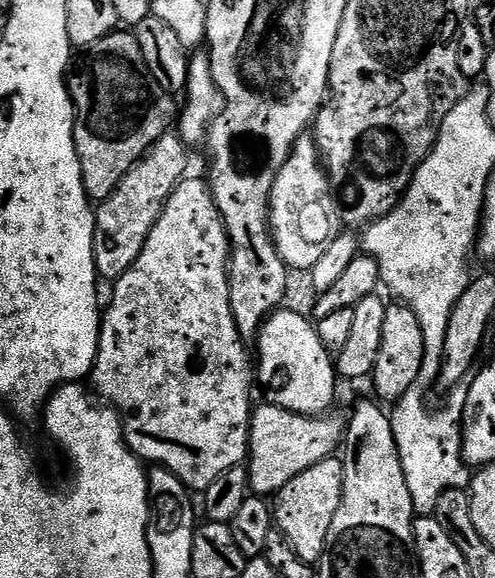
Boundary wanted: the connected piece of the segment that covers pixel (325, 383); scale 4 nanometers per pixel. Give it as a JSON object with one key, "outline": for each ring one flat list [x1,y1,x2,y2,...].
{"outline":[[282,307,272,313,255,338,255,377,261,380,264,400,268,404,278,405,292,413,302,413,305,417,319,417,332,410,329,408,337,393,339,374,334,358,319,339,316,324,308,316,305,318,289,308]]}

